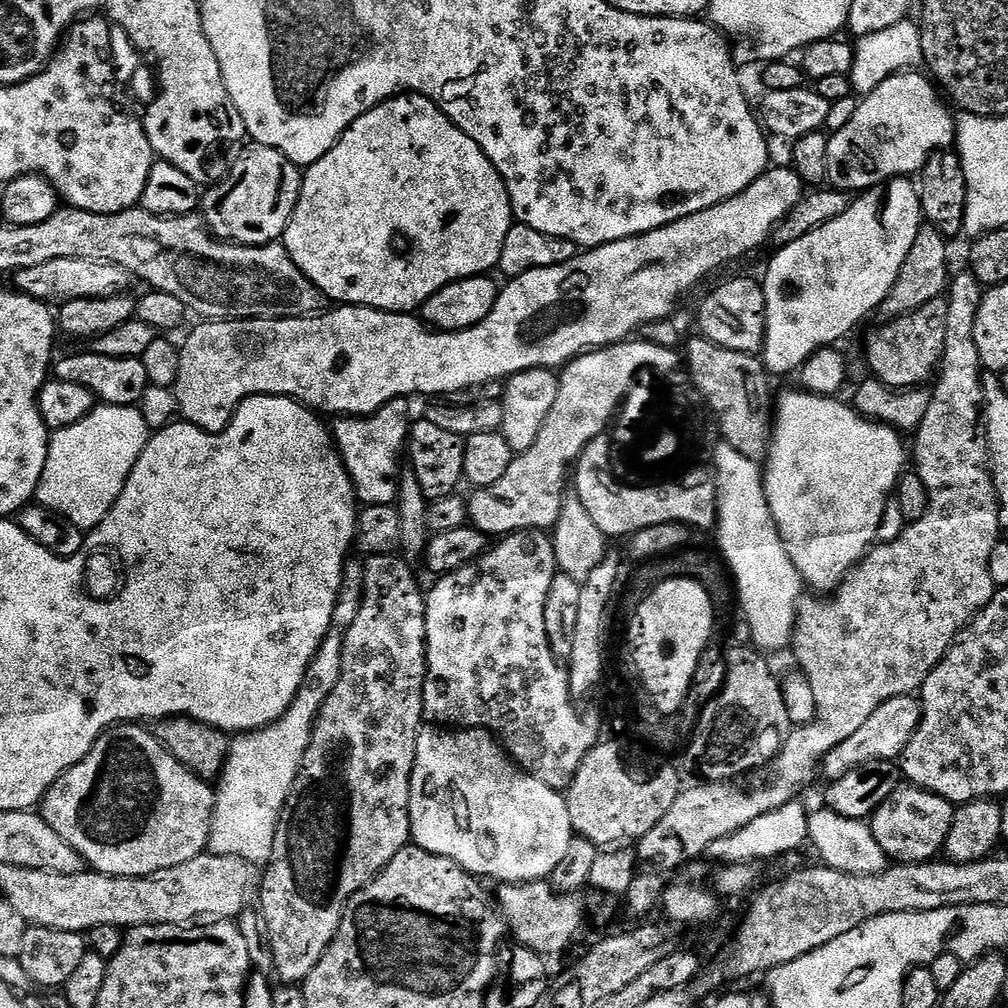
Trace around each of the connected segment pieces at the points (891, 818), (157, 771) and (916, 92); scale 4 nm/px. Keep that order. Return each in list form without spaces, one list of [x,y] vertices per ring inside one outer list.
[[[901,783],[899,788],[878,806],[871,816],[872,833],[888,855],[889,861],[896,864],[926,864],[943,853],[944,843],[950,834],[956,808],[946,798],[919,788],[917,784]]]
[[[136,722],[107,728],[94,742],[90,754],[52,783],[38,808],[50,830],[70,842],[91,871],[104,876],[138,878],[182,866],[182,862],[205,855],[212,833],[212,815],[216,809],[213,785],[186,770],[144,728],[147,727]]]
[[[905,70],[886,78],[882,86],[857,103],[854,118],[829,135],[827,183],[831,187],[849,194],[863,194],[890,180],[915,177],[933,154],[955,145],[953,113],[948,113],[949,105],[940,101],[937,85],[927,75],[920,74]]]

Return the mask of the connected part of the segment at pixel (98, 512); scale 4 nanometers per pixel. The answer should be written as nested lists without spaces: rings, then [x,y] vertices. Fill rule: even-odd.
[[[104,404],[93,408],[89,416],[74,422],[74,426],[55,429],[48,442],[48,457],[42,470],[42,478],[38,482],[35,503],[56,512],[59,516],[65,516],[76,528],[96,528],[118,502],[126,486],[126,478],[130,478],[142,450],[146,450],[149,439],[150,430],[146,426],[146,418],[142,418],[140,409],[136,406]]]

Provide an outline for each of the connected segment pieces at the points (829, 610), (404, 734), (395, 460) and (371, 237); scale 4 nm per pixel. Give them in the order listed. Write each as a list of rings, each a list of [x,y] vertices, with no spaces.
[[[963,271],[958,273],[957,276],[955,273],[951,277],[946,289],[948,295],[948,313],[946,314],[944,358],[939,365],[938,375],[934,380],[930,407],[926,410],[926,418],[922,418],[922,426],[914,434],[914,440],[916,440],[916,465],[914,465],[914,471],[916,475],[922,478],[922,482],[926,486],[926,494],[928,495],[926,514],[922,514],[920,520],[911,521],[905,527],[904,533],[898,538],[894,538],[894,542],[890,542],[889,544],[877,543],[872,547],[860,559],[859,564],[845,576],[840,587],[835,592],[825,596],[820,594],[809,595],[809,600],[808,597],[801,599],[800,609],[796,611],[796,628],[792,632],[790,648],[791,651],[796,651],[796,660],[800,663],[800,667],[798,667],[799,671],[808,680],[811,689],[814,690],[814,697],[817,703],[816,719],[810,724],[793,727],[792,731],[788,733],[782,750],[776,755],[776,759],[770,765],[772,777],[769,778],[768,784],[762,785],[761,788],[752,788],[749,792],[739,792],[738,789],[732,788],[736,786],[728,782],[700,782],[697,788],[685,787],[681,791],[679,798],[674,802],[674,806],[670,806],[670,810],[666,810],[666,818],[662,818],[662,822],[658,822],[658,826],[654,826],[654,830],[650,830],[650,834],[646,834],[638,842],[638,856],[641,861],[647,862],[649,865],[655,866],[660,870],[669,870],[668,868],[679,870],[693,862],[699,861],[705,855],[707,848],[712,842],[726,838],[728,835],[734,835],[754,822],[759,816],[766,815],[767,812],[776,811],[780,807],[784,807],[788,803],[795,801],[800,796],[800,788],[806,787],[815,778],[816,772],[818,776],[824,759],[830,754],[830,750],[834,750],[834,746],[842,746],[842,742],[846,742],[846,738],[850,738],[850,734],[855,734],[857,730],[862,730],[862,726],[866,723],[866,718],[870,718],[870,714],[874,714],[874,710],[878,710],[878,706],[882,706],[884,702],[890,702],[892,698],[919,693],[921,686],[926,682],[926,678],[936,669],[938,662],[942,662],[942,658],[947,654],[948,649],[952,647],[952,643],[960,635],[961,630],[972,621],[972,617],[980,609],[985,608],[992,601],[992,595],[995,594],[997,586],[991,580],[990,554],[993,553],[996,544],[1002,540],[1002,534],[1000,534],[1002,525],[1000,523],[1000,500],[996,497],[996,483],[992,481],[992,470],[988,455],[988,426],[984,422],[985,402],[982,365],[980,363],[980,355],[978,354],[978,346],[974,342],[974,318],[978,318],[978,306],[982,302],[985,289],[976,280],[976,277],[972,275],[971,271]]]
[[[399,555],[369,556],[364,560],[364,593],[362,594],[362,606],[358,610],[358,618],[354,618],[353,624],[343,633],[344,649],[342,650],[342,674],[338,686],[326,698],[326,702],[320,707],[316,715],[314,730],[310,734],[310,746],[302,758],[302,766],[298,778],[292,787],[292,793],[288,795],[288,803],[284,805],[284,811],[280,813],[280,824],[276,827],[274,838],[274,850],[272,859],[266,865],[268,873],[264,881],[259,881],[260,905],[258,911],[266,918],[266,930],[274,950],[274,972],[280,975],[279,983],[284,986],[303,985],[305,978],[318,966],[322,954],[334,942],[338,934],[338,926],[342,926],[344,908],[367,886],[379,872],[382,871],[398,854],[398,850],[409,847],[412,835],[412,823],[408,807],[410,806],[410,778],[414,770],[414,754],[416,743],[420,737],[420,730],[425,723],[424,718],[424,683],[428,673],[428,639],[426,638],[426,592],[416,581],[413,565]]]
[[[404,398],[391,400],[373,416],[341,416],[330,424],[336,451],[340,453],[340,461],[352,479],[356,499],[361,505],[395,505],[402,471],[400,455],[405,455],[408,433],[414,423],[412,408],[408,404],[411,403]]]
[[[401,94],[377,104],[375,108],[362,114],[362,118],[358,118],[340,135],[340,141],[326,155],[303,169],[300,197],[284,231],[282,243],[290,258],[294,258],[294,266],[298,266],[298,270],[302,270],[302,274],[306,274],[306,278],[310,278],[310,282],[314,282],[314,286],[318,286],[318,290],[322,290],[322,294],[329,301],[336,300],[332,302],[340,306],[376,308],[380,312],[412,314],[435,292],[442,290],[442,286],[471,276],[491,273],[493,271],[491,268],[495,269],[499,265],[502,242],[506,242],[506,234],[510,234],[513,223],[508,187],[496,167],[490,162],[490,158],[486,158],[482,146],[478,146],[474,138],[467,136],[430,98]]]

